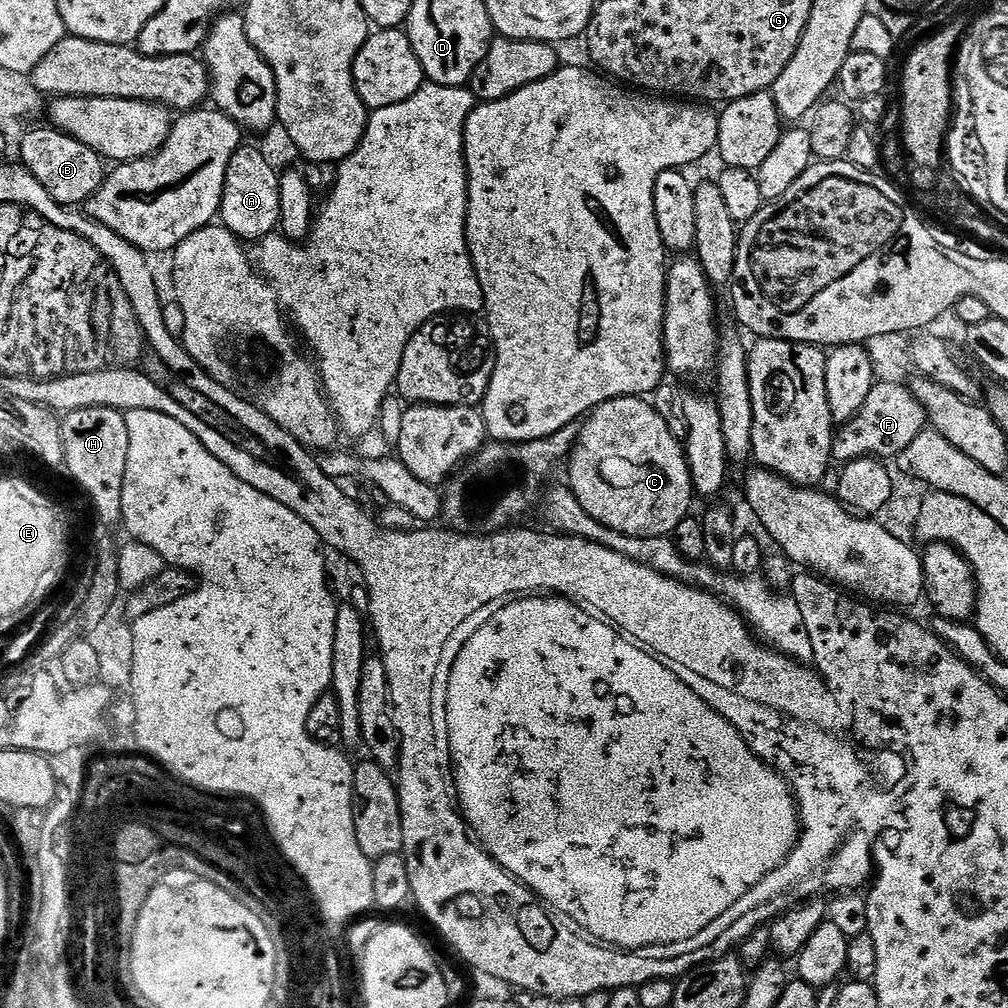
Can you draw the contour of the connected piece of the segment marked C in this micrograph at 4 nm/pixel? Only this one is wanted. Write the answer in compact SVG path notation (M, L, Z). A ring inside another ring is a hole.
M619 396L613 400L602 402L597 408L593 408L579 427L580 436L577 438L576 444L573 445L571 453L566 460L566 465L568 465L566 484L571 488L574 497L581 503L586 514L591 516L591 518L597 519L598 522L609 527L610 530L620 531L622 535L632 535L634 538L671 537L672 531L678 526L678 522L685 520L693 511L692 500L694 501L694 493L692 491L688 460L684 456L684 445L671 434L670 427L663 420L662 415L658 414L654 404L639 396Z

